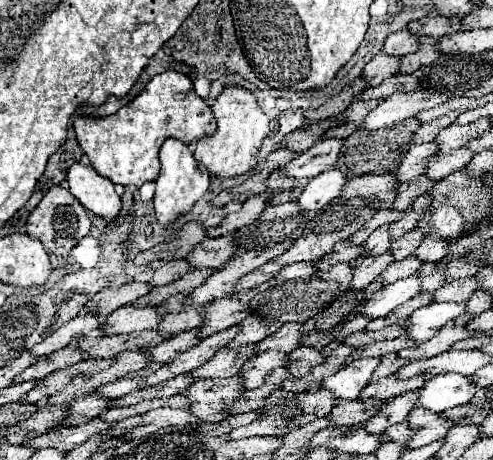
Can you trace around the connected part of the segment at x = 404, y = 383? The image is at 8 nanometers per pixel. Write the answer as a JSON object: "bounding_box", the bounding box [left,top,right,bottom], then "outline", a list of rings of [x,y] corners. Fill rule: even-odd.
{"bounding_box":[360,376,432,400],"outline":[[[388,376],[388,378],[380,378],[372,384],[368,384],[362,390],[360,398],[380,398],[380,400],[388,400],[388,398],[396,398],[404,392],[410,390],[418,390],[422,388],[432,376],[418,376],[418,378],[410,378],[410,380],[402,380],[396,376]]]}

